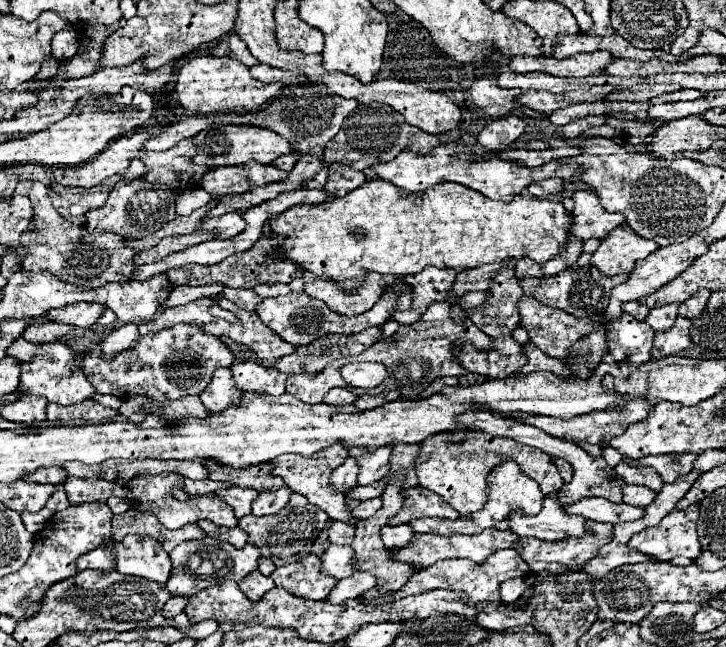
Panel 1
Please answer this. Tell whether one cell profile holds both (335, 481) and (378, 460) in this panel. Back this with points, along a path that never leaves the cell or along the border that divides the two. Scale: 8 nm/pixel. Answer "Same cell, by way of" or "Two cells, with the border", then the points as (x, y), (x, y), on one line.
Two cells, with the border (348, 457), (355, 458), (357, 462), (357, 485)

